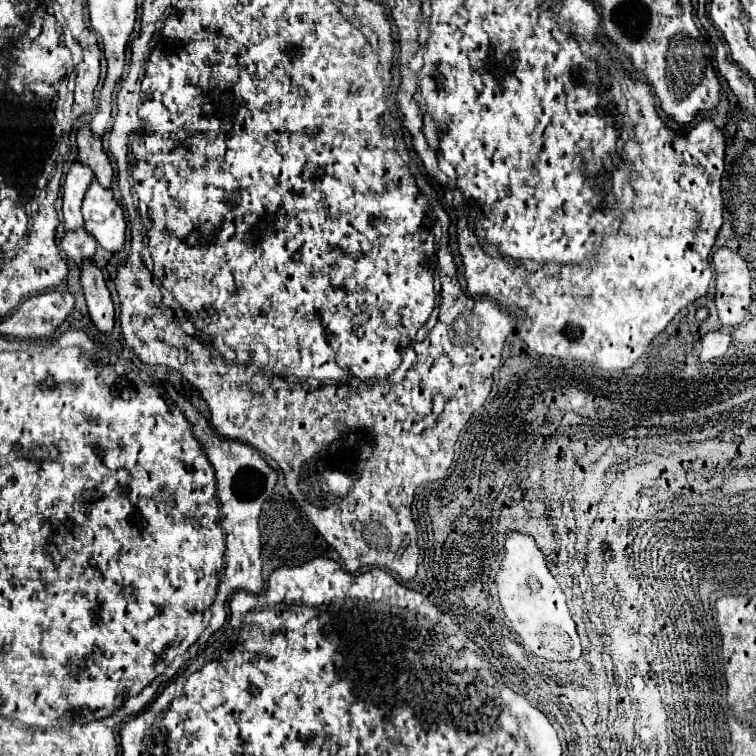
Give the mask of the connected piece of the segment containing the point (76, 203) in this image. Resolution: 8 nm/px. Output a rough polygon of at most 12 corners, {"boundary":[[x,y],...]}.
{"boundary":[[75,161],[63,185],[63,223],[83,227],[81,203],[93,173]]}

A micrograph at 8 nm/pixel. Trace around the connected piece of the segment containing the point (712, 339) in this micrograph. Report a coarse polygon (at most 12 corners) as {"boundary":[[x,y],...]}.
{"boundary":[[707,333],[701,341],[701,361],[723,357],[731,335]]}

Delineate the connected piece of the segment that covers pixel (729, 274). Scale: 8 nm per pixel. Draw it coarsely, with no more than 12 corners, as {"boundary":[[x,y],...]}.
{"boundary":[[731,249],[713,253],[721,325],[751,305],[751,273]]}

